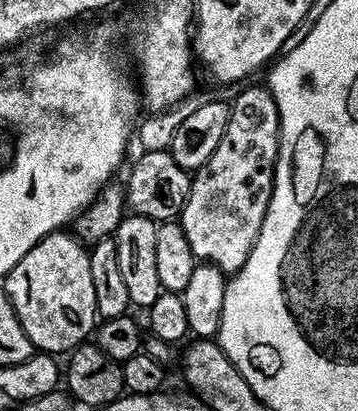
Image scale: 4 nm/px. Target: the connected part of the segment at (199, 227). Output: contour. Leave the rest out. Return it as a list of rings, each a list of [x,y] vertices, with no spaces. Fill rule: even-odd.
[[[264,85],[238,92],[228,109],[226,133],[222,133],[218,149],[210,153],[210,161],[192,175],[192,191],[178,216],[197,260],[215,264],[225,273],[235,273],[246,265],[270,205],[279,148],[280,114],[272,92]]]

